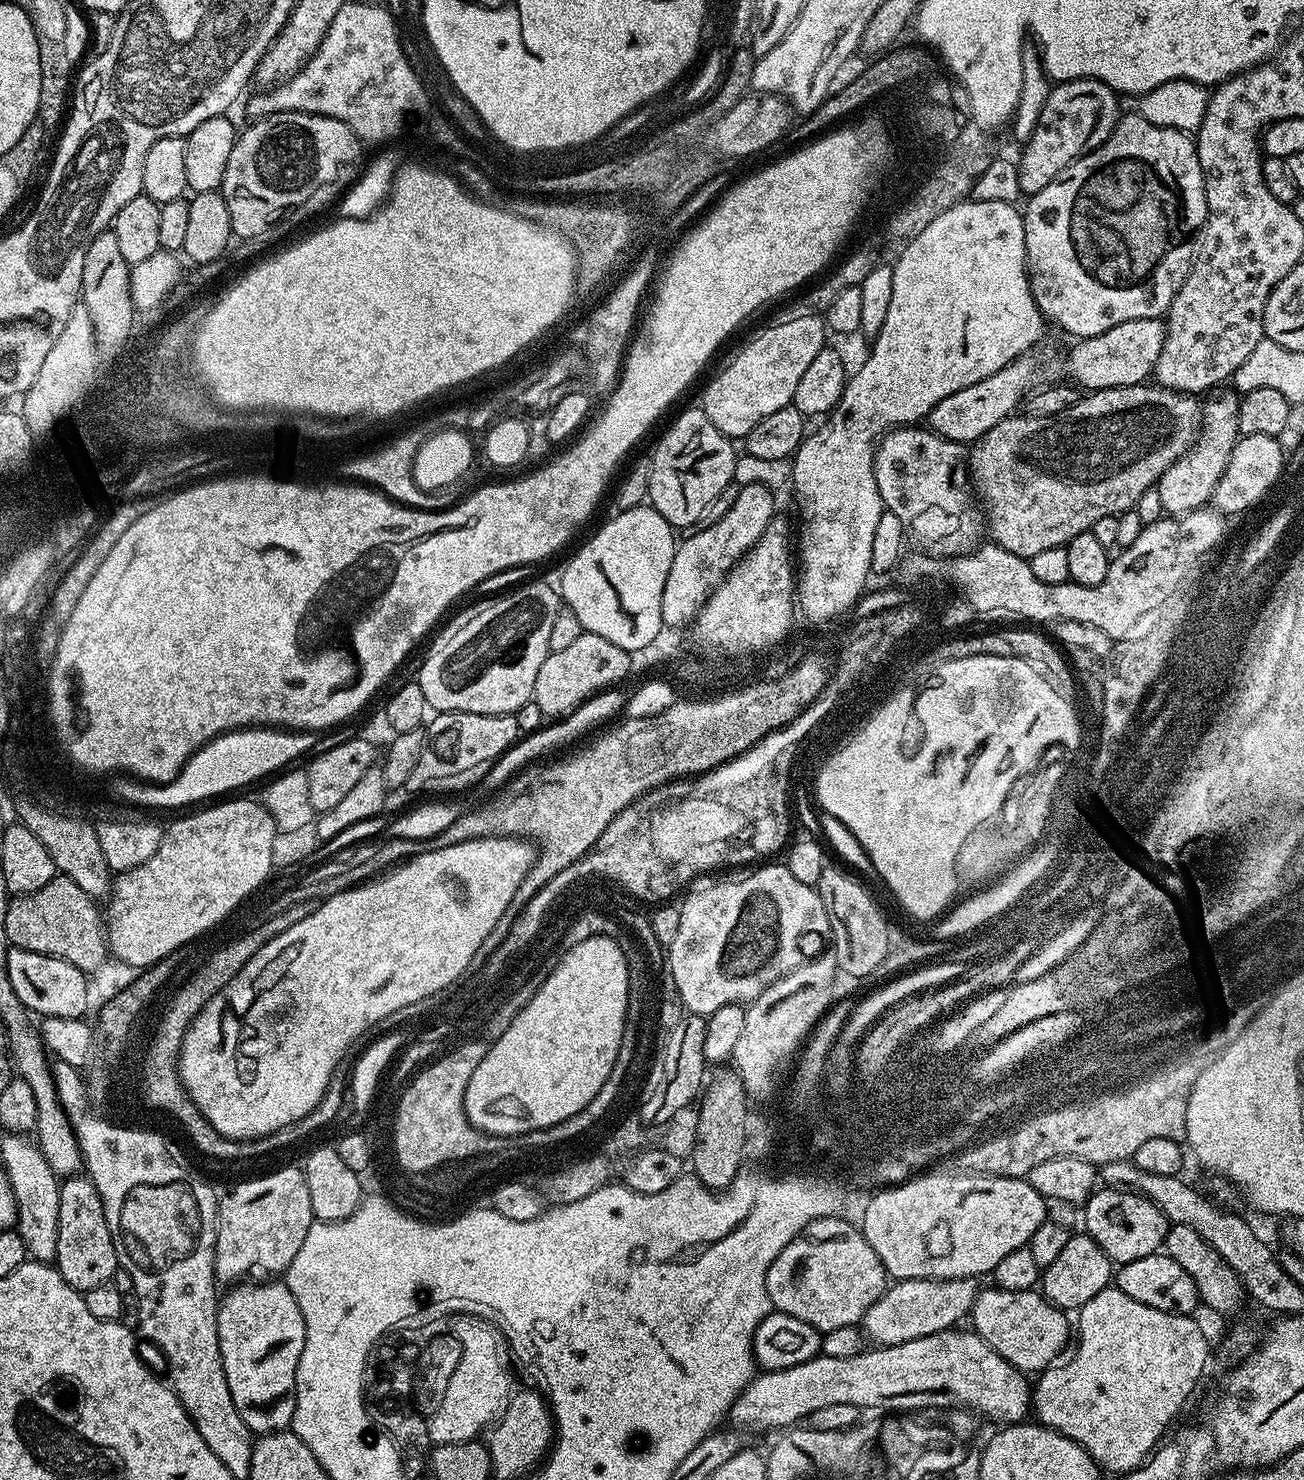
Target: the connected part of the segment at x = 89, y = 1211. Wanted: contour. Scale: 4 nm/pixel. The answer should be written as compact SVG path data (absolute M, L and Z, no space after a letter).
M87 1175L70 1176L61 1183L58 1202L58 1250L54 1267L62 1274L65 1282L81 1294L89 1292L99 1284L109 1283L118 1267L102 1198Z

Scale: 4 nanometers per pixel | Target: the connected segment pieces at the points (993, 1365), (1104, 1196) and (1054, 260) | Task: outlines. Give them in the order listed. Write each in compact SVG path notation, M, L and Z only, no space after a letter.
M960 1331L939 1332L901 1344L872 1346L852 1357L821 1354L786 1370L761 1371L732 1403L730 1420L740 1430L784 1430L797 1422L807 1421L814 1410L845 1405L861 1410L893 1408L907 1414L932 1410L928 1408L971 1410L977 1417L997 1420L1000 1426L1021 1423L1032 1408L1034 1388L1029 1377L1006 1362L1006 1358L994 1351L976 1331Z
M1097 1187L1090 1199L1082 1205L1082 1212L1083 1231L1102 1248L1116 1266L1161 1251L1170 1227L1169 1220L1154 1201L1122 1188Z
M1121 115L1117 120L1114 130L1106 138L1102 146L1092 152L1085 152L1079 156L1066 170L1062 170L1050 182L1050 186L1042 186L1038 194L1027 197L1023 205L1024 218L1024 255L1028 270L1028 284L1032 288L1034 302L1040 308L1040 315L1045 321L1057 324L1064 332L1069 332L1072 338L1097 336L1110 326L1118 326L1118 322L1134 322L1134 318L1160 318L1167 313L1174 302L1174 294L1186 282L1186 274L1192 268L1192 257L1196 254L1196 244L1188 239L1195 237L1204 226L1204 219L1208 217L1208 203L1204 189L1204 175L1202 166L1198 162L1195 139L1187 132L1178 129L1163 128L1148 122L1146 118L1137 115Z

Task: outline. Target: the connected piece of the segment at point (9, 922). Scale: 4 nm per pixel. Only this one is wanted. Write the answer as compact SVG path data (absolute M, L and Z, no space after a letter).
M61 874L52 877L46 886L33 892L16 894L8 901L6 910L6 938L9 945L70 962L85 974L109 959L106 924L102 912L96 909L97 901Z

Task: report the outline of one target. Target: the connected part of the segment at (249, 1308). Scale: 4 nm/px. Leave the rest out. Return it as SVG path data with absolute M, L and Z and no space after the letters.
M240 1282L229 1287L219 1301L216 1317L218 1318L218 1350L222 1354L222 1370L226 1370L226 1386L230 1386L230 1398L242 1414L242 1422L253 1434L283 1432L291 1425L294 1406L296 1405L296 1367L302 1354L306 1338L302 1310L289 1290L287 1283L248 1284Z

